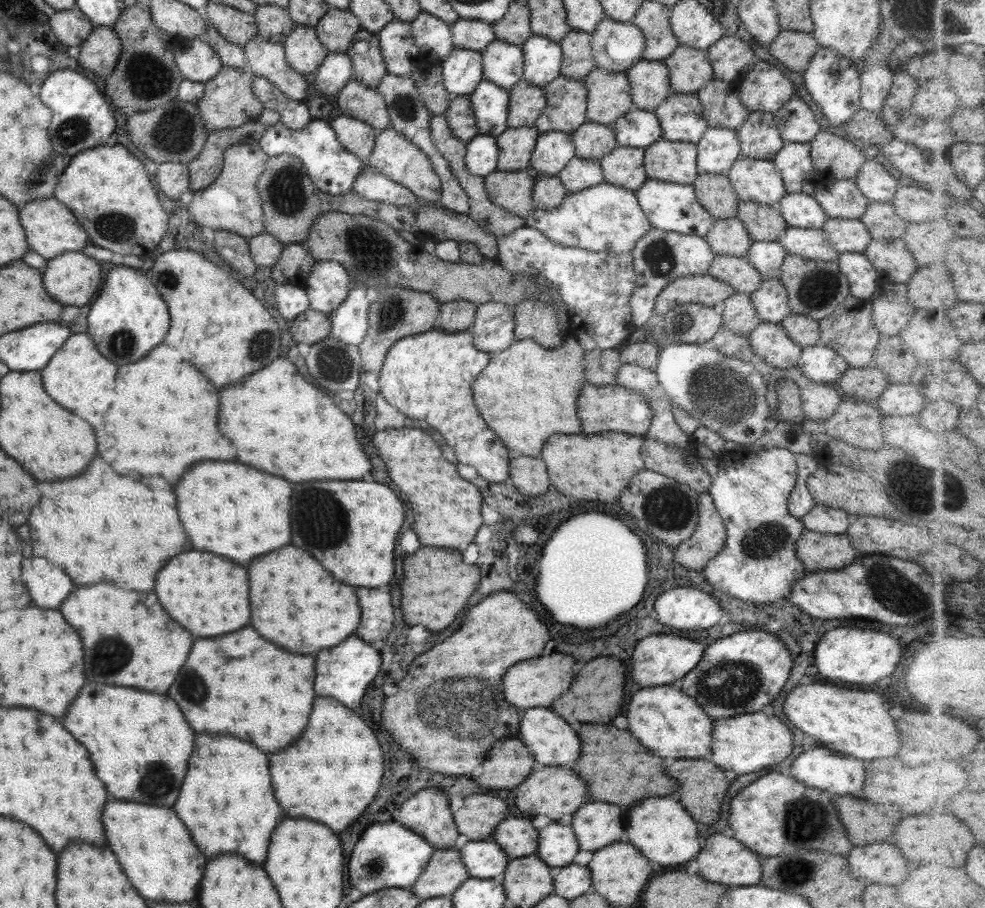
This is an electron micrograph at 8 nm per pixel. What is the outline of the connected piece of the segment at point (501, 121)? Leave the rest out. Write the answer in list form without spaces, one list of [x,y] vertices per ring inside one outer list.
[[[484,79],[468,95],[478,134],[499,136],[506,128],[509,93]]]

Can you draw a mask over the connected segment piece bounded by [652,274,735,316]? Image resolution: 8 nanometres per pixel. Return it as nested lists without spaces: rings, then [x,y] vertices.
[[[707,274],[681,277],[671,281],[659,292],[652,314],[664,316],[670,309],[686,303],[712,308],[734,292],[731,286]]]

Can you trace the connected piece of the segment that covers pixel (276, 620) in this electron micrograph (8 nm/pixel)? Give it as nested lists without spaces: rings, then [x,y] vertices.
[[[283,546],[271,554],[263,554],[249,568],[249,608],[251,608],[251,626],[269,642],[289,650],[291,654],[315,654],[317,650],[337,646],[343,642],[359,622],[359,606],[351,586],[337,582],[329,572],[325,572],[307,552],[293,546]]]

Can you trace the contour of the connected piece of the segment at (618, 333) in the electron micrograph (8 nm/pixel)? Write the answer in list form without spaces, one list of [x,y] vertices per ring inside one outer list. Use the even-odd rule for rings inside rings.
[[[521,226],[513,232],[496,235],[497,254],[495,261],[511,274],[519,274],[525,268],[537,270],[557,291],[566,305],[570,318],[568,333],[575,337],[575,344],[583,350],[617,348],[628,341],[635,326],[629,298],[635,285],[631,253],[589,251],[579,247],[561,246],[551,242],[541,232]]]

